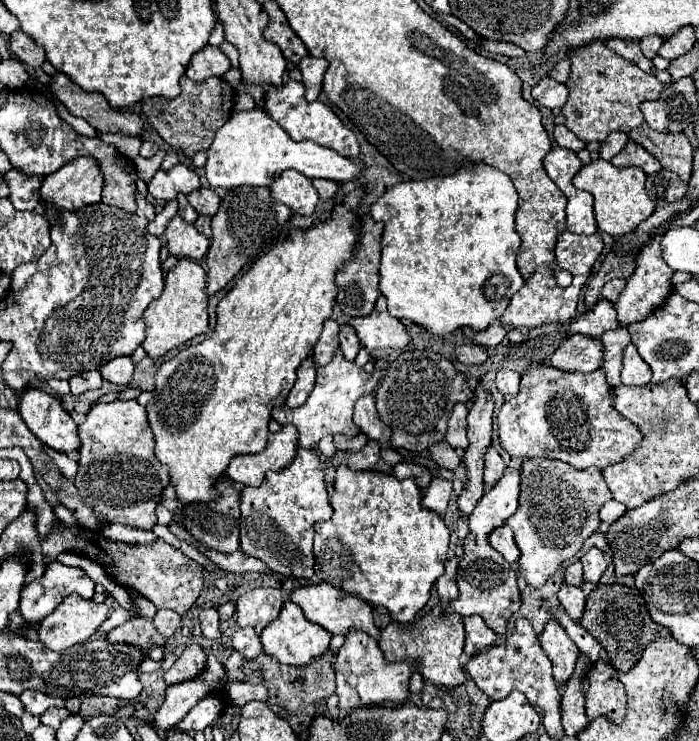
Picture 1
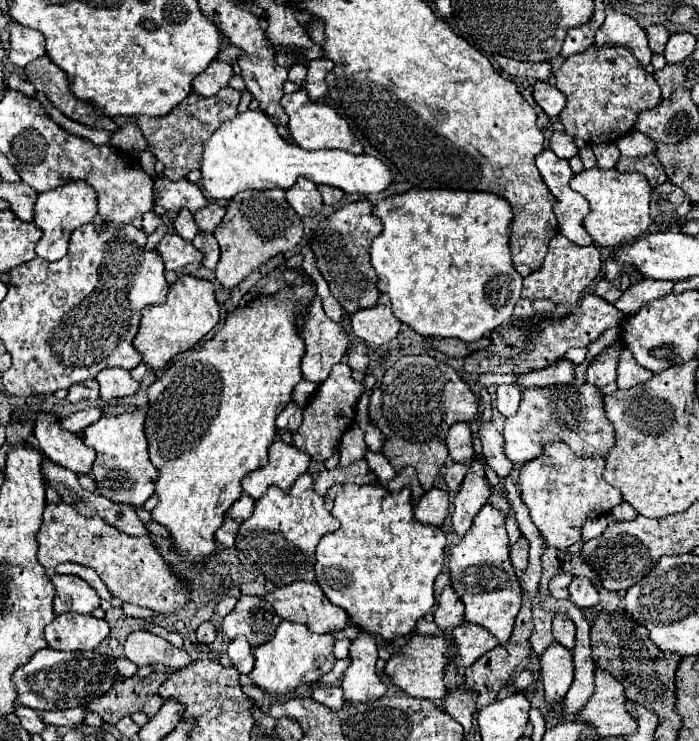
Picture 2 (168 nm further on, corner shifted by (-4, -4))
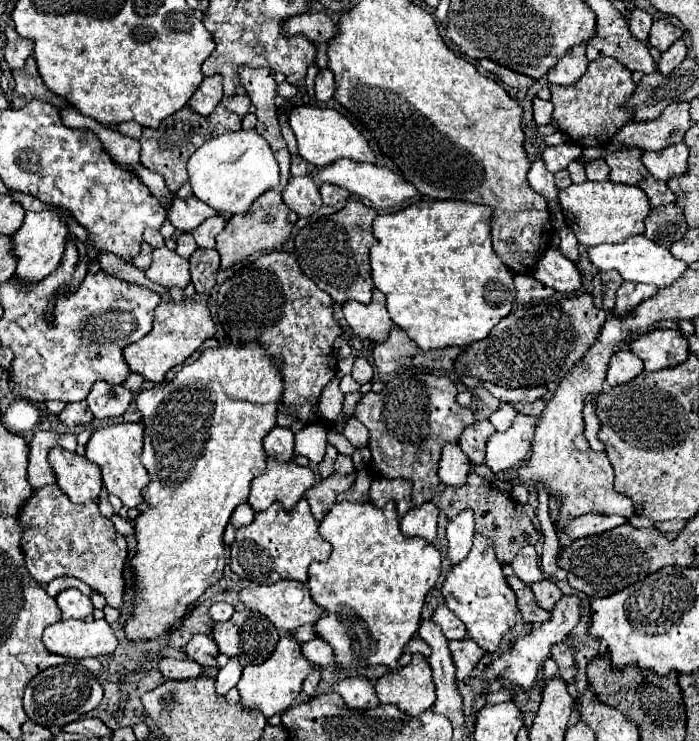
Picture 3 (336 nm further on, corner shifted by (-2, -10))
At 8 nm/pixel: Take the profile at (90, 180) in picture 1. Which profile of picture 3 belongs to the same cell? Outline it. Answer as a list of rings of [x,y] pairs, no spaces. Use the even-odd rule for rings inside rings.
[[[52,210],[44,212],[26,212],[24,224],[20,226],[18,232],[12,234],[12,256],[16,256],[16,272],[14,280],[20,282],[22,286],[36,284],[44,280],[48,274],[54,272],[54,268],[60,264],[60,258],[64,254],[66,246],[66,236],[68,236],[68,226],[60,220],[60,216]]]

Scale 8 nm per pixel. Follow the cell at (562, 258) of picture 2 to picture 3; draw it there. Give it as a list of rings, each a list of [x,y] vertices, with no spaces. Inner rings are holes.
[[[550,248],[536,264],[534,278],[562,294],[572,294],[580,288],[582,278],[574,262],[562,256],[558,248]]]

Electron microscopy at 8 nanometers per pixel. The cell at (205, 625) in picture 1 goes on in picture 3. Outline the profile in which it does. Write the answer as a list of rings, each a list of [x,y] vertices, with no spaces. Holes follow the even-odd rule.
[[[208,634],[192,636],[192,640],[186,646],[186,654],[204,668],[216,668],[218,666],[218,662],[216,662],[218,648],[216,648],[216,642]]]

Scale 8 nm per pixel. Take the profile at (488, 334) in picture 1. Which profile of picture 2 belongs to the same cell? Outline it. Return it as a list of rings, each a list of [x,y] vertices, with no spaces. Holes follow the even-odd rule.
[[[440,338],[440,340],[434,340],[432,346],[438,348],[440,352],[448,354],[448,356],[468,356],[472,354],[474,350],[480,350],[480,348],[488,348],[492,342],[490,338],[482,338],[480,342],[462,342],[460,338]]]

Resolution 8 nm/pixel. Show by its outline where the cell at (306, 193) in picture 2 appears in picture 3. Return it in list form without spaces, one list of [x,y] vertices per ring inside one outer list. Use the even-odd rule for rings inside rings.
[[[310,176],[290,178],[282,196],[284,196],[284,204],[290,210],[294,210],[298,216],[310,216],[322,206],[318,186],[312,182]]]

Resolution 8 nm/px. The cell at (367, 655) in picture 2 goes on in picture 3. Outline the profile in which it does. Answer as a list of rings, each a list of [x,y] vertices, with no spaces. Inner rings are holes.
[[[346,678],[334,684],[334,690],[342,696],[348,708],[376,708],[380,702],[376,698],[374,686],[366,678]]]

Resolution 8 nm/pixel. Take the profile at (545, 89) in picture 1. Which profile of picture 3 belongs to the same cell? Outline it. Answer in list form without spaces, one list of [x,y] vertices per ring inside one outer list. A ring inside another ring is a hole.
[[[534,98],[532,100],[532,110],[534,110],[534,122],[536,124],[548,124],[552,120],[552,102]]]

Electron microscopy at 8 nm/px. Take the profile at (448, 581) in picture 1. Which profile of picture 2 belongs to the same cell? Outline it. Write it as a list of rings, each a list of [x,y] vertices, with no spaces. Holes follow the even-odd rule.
[[[450,584],[444,586],[438,608],[434,612],[434,622],[442,632],[450,632],[454,626],[464,622],[464,604],[460,602],[458,594],[452,590]]]

